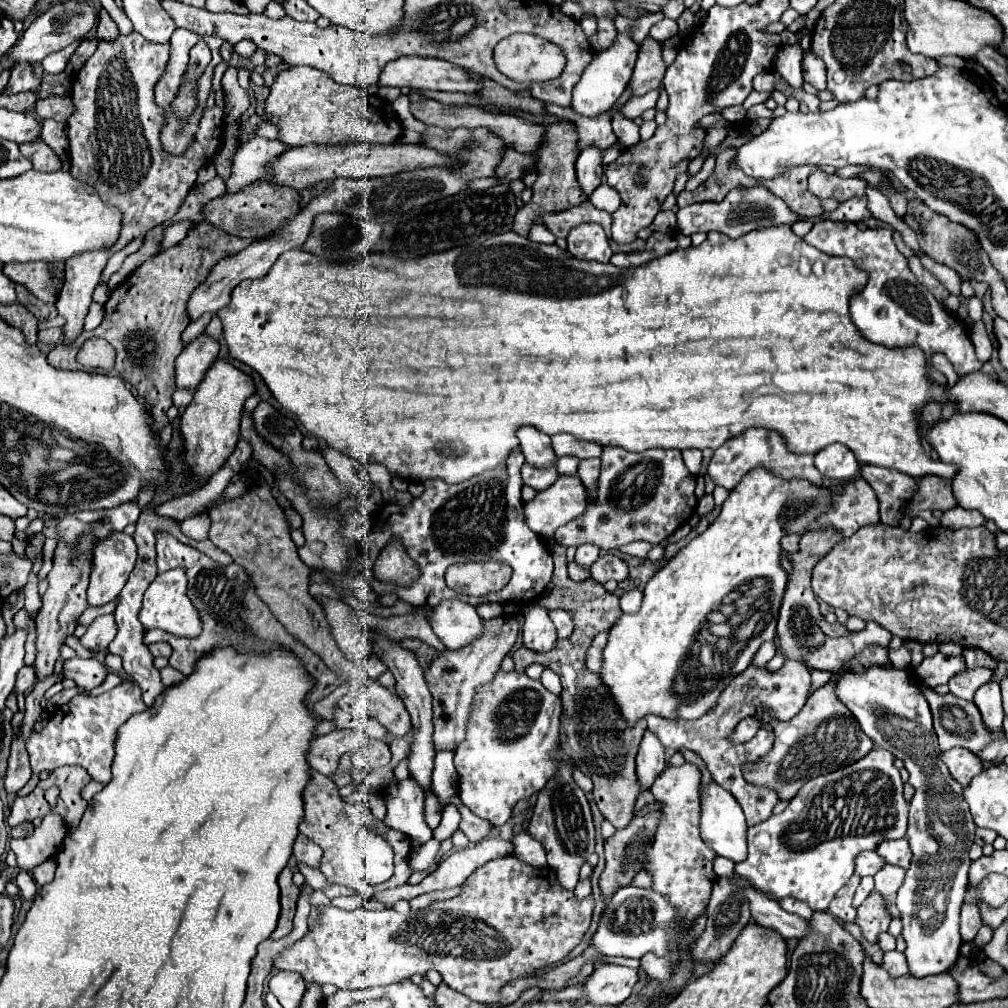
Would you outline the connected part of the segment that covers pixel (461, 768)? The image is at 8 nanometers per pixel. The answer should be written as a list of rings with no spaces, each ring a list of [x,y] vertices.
[[[498,671],[494,683],[478,689],[466,741],[456,749],[454,755],[454,763],[460,775],[458,797],[474,815],[484,817],[494,825],[504,825],[518,801],[538,793],[548,783],[548,779],[556,775],[558,767],[562,767],[562,761],[554,757],[554,753],[560,751],[560,713],[560,697],[550,693],[540,681],[530,679],[526,673]]]

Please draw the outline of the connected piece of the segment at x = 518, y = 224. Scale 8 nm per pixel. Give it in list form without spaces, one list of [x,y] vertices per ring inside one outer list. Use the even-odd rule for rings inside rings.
[[[554,121],[554,123],[544,123],[542,127],[546,127],[546,139],[542,139],[542,147],[538,151],[538,179],[532,185],[532,201],[526,203],[522,209],[518,209],[516,217],[514,217],[514,231],[518,235],[528,235],[530,225],[534,223],[534,219],[538,219],[542,213],[548,211],[562,211],[568,209],[572,205],[578,205],[582,201],[586,201],[588,197],[582,195],[582,189],[578,187],[578,179],[576,179],[576,157],[580,153],[578,149],[578,131],[570,121]]]

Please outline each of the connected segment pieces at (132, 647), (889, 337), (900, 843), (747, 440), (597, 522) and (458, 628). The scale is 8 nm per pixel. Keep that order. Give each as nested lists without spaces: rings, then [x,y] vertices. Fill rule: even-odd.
[[[142,509],[138,521],[136,521],[136,531],[134,531],[134,541],[136,541],[136,547],[138,547],[138,561],[136,561],[136,567],[134,571],[130,573],[124,589],[120,591],[118,595],[118,605],[116,605],[116,611],[114,611],[114,617],[116,617],[116,623],[118,623],[118,635],[112,639],[112,643],[108,645],[108,651],[114,653],[114,655],[120,655],[122,661],[124,661],[124,671],[138,683],[138,687],[142,689],[142,699],[144,703],[150,707],[154,703],[154,699],[166,689],[164,683],[160,681],[160,673],[158,669],[154,667],[154,657],[152,653],[148,651],[148,647],[142,643],[142,635],[144,635],[144,627],[138,619],[138,613],[140,613],[140,607],[142,607],[142,595],[146,591],[146,587],[154,581],[158,569],[156,569],[156,553],[154,553],[154,531],[168,531],[172,533],[178,541],[182,543],[190,543],[192,547],[196,547],[198,551],[206,553],[210,559],[222,563],[222,565],[230,565],[232,563],[232,557],[226,555],[222,549],[214,547],[212,541],[208,539],[202,539],[202,541],[196,541],[196,539],[190,539],[186,537],[182,531],[180,531],[180,521],[176,519],[170,519],[170,517],[160,517],[156,515],[154,509]]]
[[[820,219],[814,223],[814,227],[806,233],[804,239],[812,247],[828,255],[842,255],[852,259],[860,271],[868,273],[868,283],[864,285],[864,289],[856,291],[850,297],[850,319],[864,339],[890,349],[920,347],[926,357],[928,379],[938,385],[946,385],[946,377],[944,373],[932,367],[930,359],[934,353],[946,355],[946,359],[952,363],[954,371],[960,377],[982,367],[982,363],[974,355],[974,345],[962,329],[960,321],[948,315],[948,311],[944,311],[944,307],[934,299],[934,295],[922,283],[918,283],[916,275],[910,271],[908,259],[894,245],[892,229],[860,229],[856,223],[850,221]]]
[[[906,839],[882,841],[882,843],[876,847],[876,853],[878,853],[886,863],[898,865],[898,867],[902,867],[902,869],[908,869],[910,857],[912,857],[912,851],[910,851]]]
[[[752,427],[752,429],[744,431],[742,435],[728,439],[722,447],[718,447],[714,451],[714,457],[708,463],[708,475],[712,477],[714,485],[722,485],[726,489],[732,489],[734,483],[738,483],[742,479],[742,475],[746,471],[750,471],[752,467],[756,467],[756,465],[764,465],[766,469],[772,469],[776,473],[790,471],[790,469],[796,467],[796,477],[800,475],[802,479],[808,479],[808,481],[820,485],[822,475],[816,471],[812,459],[814,459],[812,455],[796,455],[796,453],[788,451],[786,445],[784,445],[784,439],[780,437],[780,433],[764,429],[764,427]]]
[[[606,447],[602,453],[602,471],[598,479],[596,501],[594,503],[590,501],[584,515],[560,527],[556,531],[556,541],[566,547],[592,543],[604,551],[618,549],[632,541],[650,541],[656,545],[666,537],[670,537],[694,513],[698,501],[694,497],[694,487],[696,487],[696,477],[686,469],[682,461],[682,453],[678,449],[646,449],[642,453],[630,453],[622,447]]]
[[[458,599],[440,603],[430,617],[432,631],[450,651],[458,651],[478,639],[478,635],[482,635],[482,623],[484,619],[476,607]]]

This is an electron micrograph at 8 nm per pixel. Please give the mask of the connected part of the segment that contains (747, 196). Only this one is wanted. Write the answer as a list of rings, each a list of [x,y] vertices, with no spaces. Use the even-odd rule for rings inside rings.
[[[750,187],[750,189],[732,189],[722,203],[696,203],[680,209],[678,213],[678,229],[684,235],[692,235],[698,231],[710,233],[718,231],[728,235],[730,239],[738,239],[744,233],[758,229],[758,227],[770,227],[770,225],[792,225],[800,217],[790,211],[790,207],[778,199],[776,195],[770,195],[766,187]]]

